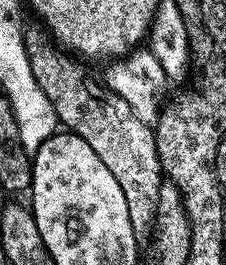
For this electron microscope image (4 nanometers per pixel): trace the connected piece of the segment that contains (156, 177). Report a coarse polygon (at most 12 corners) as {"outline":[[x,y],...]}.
{"outline":[[23,30],[59,125],[117,179],[150,242],[165,180],[154,128],[64,52]]}

